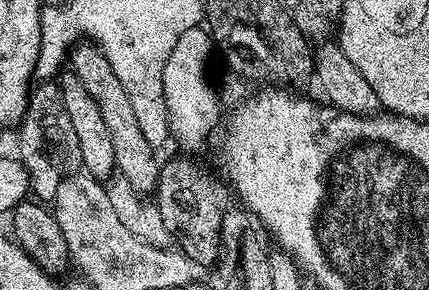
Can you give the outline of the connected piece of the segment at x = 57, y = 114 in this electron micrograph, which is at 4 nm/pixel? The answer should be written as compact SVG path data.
M40 80L31 87L28 107L18 123L19 130L21 153L18 159L29 174L31 193L40 200L55 199L58 184L81 169L78 136L74 136L74 128L70 128L70 116L66 116L60 87L55 81Z

